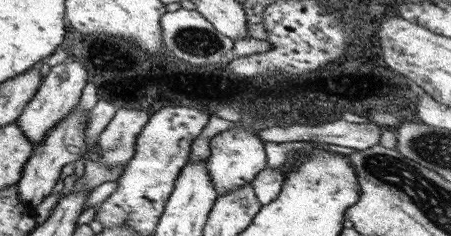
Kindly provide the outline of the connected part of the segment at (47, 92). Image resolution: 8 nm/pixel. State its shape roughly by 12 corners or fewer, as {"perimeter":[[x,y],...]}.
{"perimeter":[[51,67],[16,125],[33,146],[75,109],[86,71]]}

